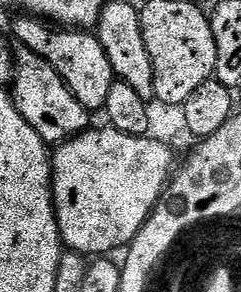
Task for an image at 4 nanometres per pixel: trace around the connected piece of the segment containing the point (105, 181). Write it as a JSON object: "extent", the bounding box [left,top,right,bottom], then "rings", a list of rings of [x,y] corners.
{"extent":[51,125,175,257],"rings":[[[108,125],[102,127],[102,131],[90,129],[73,139],[66,139],[51,155],[53,164],[53,208],[57,214],[57,224],[61,230],[61,242],[68,250],[80,251],[86,257],[105,257],[113,253],[109,251],[115,250],[116,247],[120,247],[120,249],[127,248],[135,235],[139,233],[140,227],[147,221],[150,211],[161,197],[161,192],[165,190],[166,183],[175,170],[175,159],[173,163],[173,155],[169,152],[167,142],[153,140],[148,135],[128,135],[122,131],[116,131],[115,128]]]}

